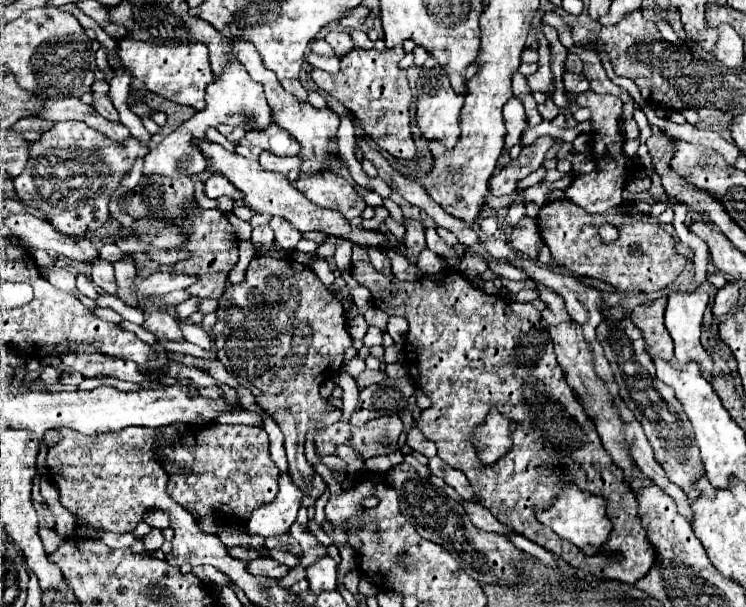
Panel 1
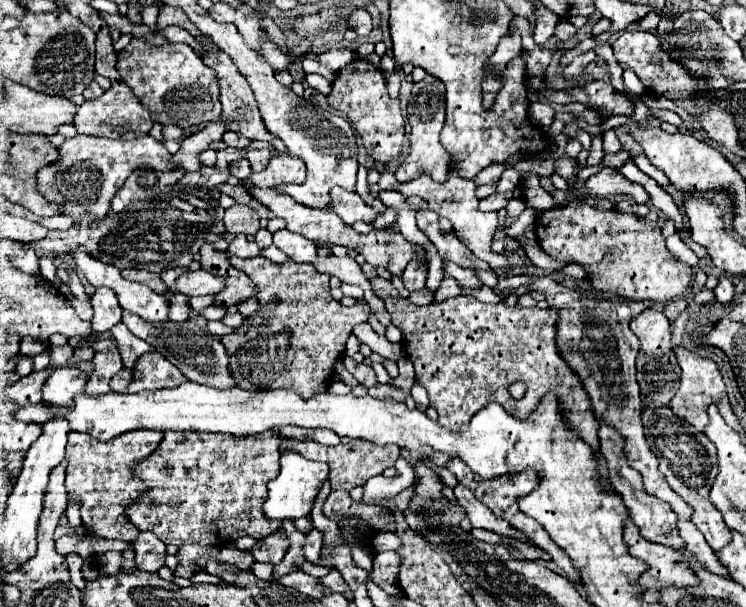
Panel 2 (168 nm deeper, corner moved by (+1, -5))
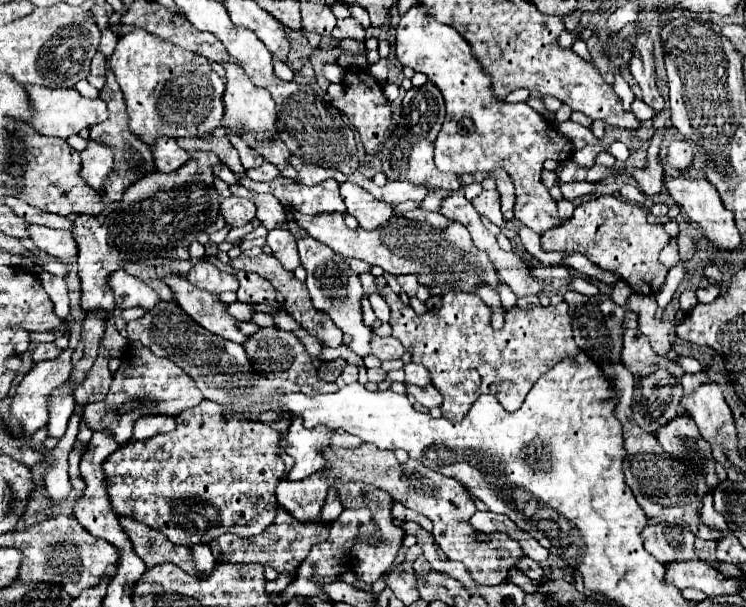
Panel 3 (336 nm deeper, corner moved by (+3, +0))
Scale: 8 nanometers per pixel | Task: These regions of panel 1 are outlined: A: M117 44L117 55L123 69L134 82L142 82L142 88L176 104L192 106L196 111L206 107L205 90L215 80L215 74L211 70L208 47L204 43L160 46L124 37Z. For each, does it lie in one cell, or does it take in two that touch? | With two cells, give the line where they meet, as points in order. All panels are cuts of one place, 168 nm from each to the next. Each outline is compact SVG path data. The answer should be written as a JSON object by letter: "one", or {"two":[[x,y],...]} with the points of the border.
{"A":"one"}

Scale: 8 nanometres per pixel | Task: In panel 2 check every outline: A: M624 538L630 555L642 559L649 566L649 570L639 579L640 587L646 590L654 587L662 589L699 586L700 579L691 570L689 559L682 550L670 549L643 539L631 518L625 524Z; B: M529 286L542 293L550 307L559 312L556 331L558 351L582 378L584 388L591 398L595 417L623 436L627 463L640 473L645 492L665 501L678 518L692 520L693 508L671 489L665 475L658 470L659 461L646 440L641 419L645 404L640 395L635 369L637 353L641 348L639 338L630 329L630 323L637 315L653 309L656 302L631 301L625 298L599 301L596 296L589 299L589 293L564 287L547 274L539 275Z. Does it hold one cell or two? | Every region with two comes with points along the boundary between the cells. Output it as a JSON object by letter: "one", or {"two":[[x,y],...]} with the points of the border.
{"A":"one","B":"one"}

